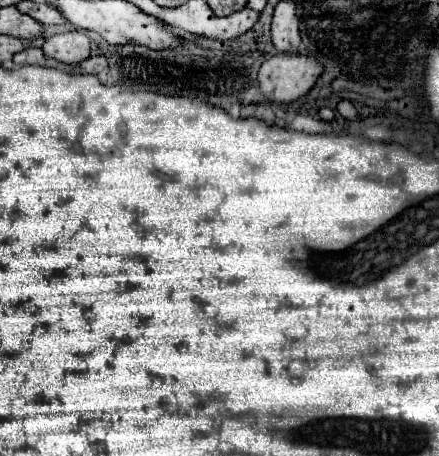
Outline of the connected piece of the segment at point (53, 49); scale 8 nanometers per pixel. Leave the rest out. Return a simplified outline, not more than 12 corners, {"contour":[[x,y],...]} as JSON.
{"contour":[[82,32],[48,38],[44,54],[64,64],[90,56],[90,40]]}

